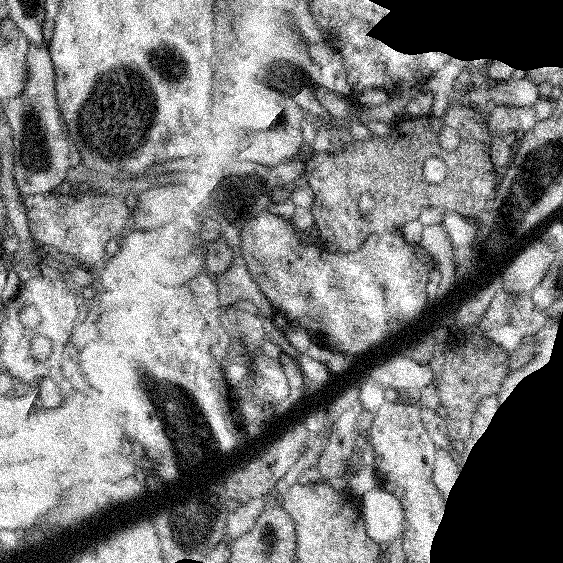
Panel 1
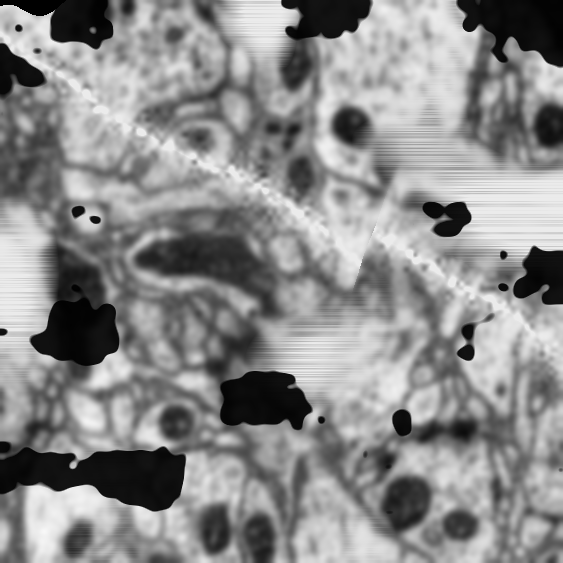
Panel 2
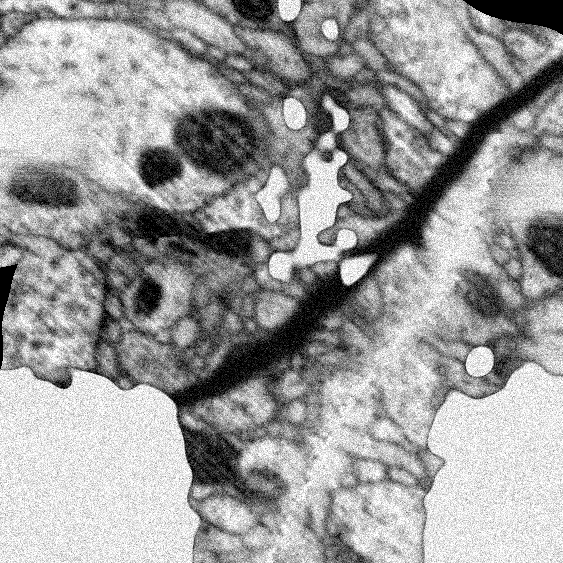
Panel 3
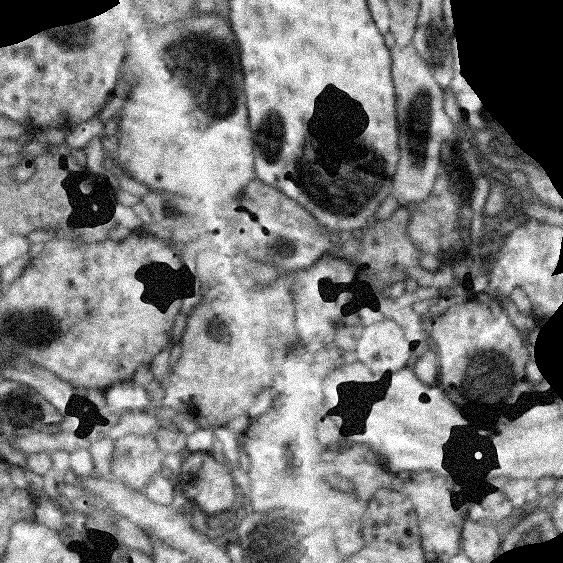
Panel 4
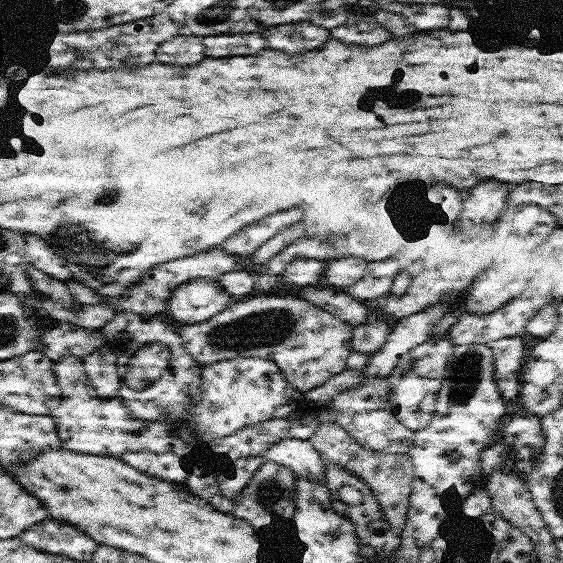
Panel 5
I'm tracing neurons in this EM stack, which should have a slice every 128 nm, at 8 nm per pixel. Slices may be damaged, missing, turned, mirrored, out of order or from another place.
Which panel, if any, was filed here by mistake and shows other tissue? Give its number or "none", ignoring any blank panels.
5

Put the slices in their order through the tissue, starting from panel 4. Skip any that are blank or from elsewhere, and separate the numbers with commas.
4, 1, 3, 2

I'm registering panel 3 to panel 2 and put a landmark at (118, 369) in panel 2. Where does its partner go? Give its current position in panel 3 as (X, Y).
(274, 443)

